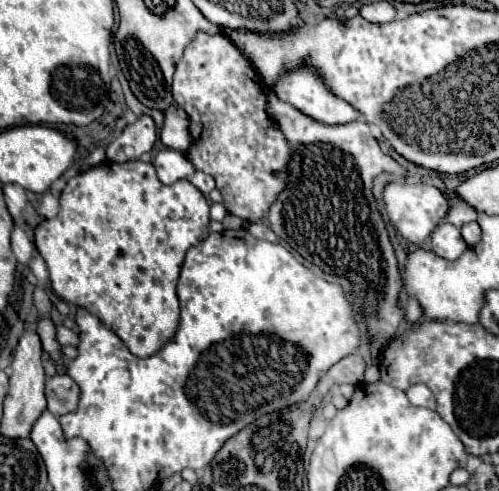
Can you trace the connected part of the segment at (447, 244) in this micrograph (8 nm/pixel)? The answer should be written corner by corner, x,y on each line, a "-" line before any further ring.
441,223
433,233
431,233
431,251
447,261
457,259
463,255
467,249
467,243
463,241
459,229
453,223

